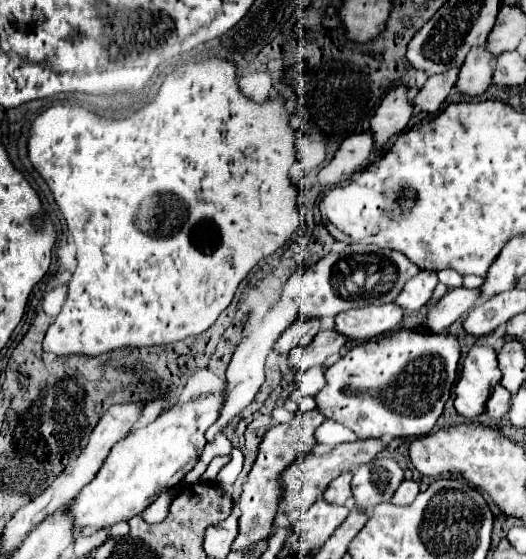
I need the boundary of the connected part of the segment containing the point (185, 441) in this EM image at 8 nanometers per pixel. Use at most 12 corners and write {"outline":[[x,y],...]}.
{"outline":[[226,387],[116,443],[74,499],[76,531],[112,527],[178,485]]}

